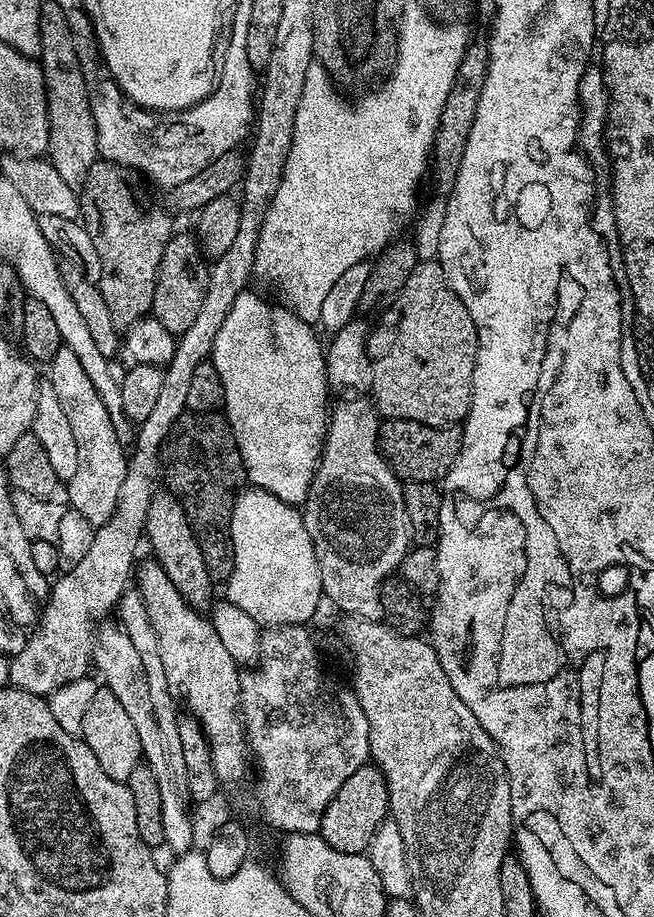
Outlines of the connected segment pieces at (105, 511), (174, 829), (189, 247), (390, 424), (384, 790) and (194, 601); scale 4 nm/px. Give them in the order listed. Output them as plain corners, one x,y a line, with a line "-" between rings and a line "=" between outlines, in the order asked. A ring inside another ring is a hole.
61,346
50,361
50,368
54,394
58,394
58,402
66,413
74,442
78,445
78,471
66,484
68,500
72,503
69,505
71,511
80,512
93,526
99,526
108,521
110,514
114,514
118,490
122,488
122,478
126,478
128,456
120,446
122,437
116,433
112,416
106,410
98,390
94,390
94,382
90,382
86,370
82,370
82,362
78,362
78,354
=
108,622
99,625
98,631
94,636
95,671
100,671
101,677
99,676
99,679
102,681
103,687
110,689
114,694
114,698
118,698
118,702
126,710
126,714
131,719
135,732
138,733
138,742
140,743
143,763
148,765
149,770
154,774
154,778
158,778
158,790
162,794
162,830
164,831
164,844
166,848
169,848
172,854
187,852
193,847
192,820
188,817
187,806
184,805
185,797
183,795
180,797
176,793
176,784
171,780
174,773
170,762
166,758
166,746
162,743
162,733
159,730
158,722
154,718
154,706
150,702
150,689
146,683
146,670
142,666
142,658
138,654
137,647
134,646
134,642
130,640
130,634
126,634
126,630
120,627
119,623
106,623
=
173,235
166,250
162,250
162,262
158,266
158,278
154,286
154,302
150,315
166,330
174,334
185,332
198,318
198,309
202,307
202,298
206,298
209,265
197,244
195,235
=
385,419
380,425
380,452
392,471
405,480
443,481
444,475
460,453
461,429
456,426
435,428
413,420
=
369,762
363,764
334,794
334,798
326,806
322,814
319,835
334,850
342,854
364,854
367,853
371,839
384,820
389,819
388,811
388,783
384,773
=
157,490
152,494
152,501
146,510
144,523
146,544
152,547
151,555
166,570
170,582
178,586
178,590
186,597
189,604
197,610
211,609
214,603
212,588
214,581
206,570
206,561
202,558
202,550
198,550
198,538
194,538
194,530
190,530
190,522
186,518
186,510
176,497
167,490

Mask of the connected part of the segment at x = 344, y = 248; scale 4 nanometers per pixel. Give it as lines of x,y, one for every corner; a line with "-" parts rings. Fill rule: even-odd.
418,6
418,8
408,8
405,7
402,12
402,31
399,33
397,42
396,42
396,55
394,57
394,63
391,65
390,71
387,73
384,85
381,86
377,92
368,92
364,97
358,99
354,104
352,102
343,102
342,104
336,104
336,102
328,102
328,106
320,106
320,104
316,104
316,100
320,100
320,84
316,84
316,80
320,80
320,75
325,72
323,65
319,62
313,62
313,64
308,67
308,84
304,87
304,98
301,103
300,109
298,110
298,114
296,115
296,121
293,126
293,134
292,134
292,145
290,146
290,154
286,158
286,164
284,166
284,177
282,178
282,182
278,186
278,190
275,191
273,198
268,203
268,208
264,212
263,222
260,225
260,232
258,242
255,246
255,266
253,268
253,273
259,278
259,276
268,281
276,284
280,290
279,299
285,308
288,308
295,314
296,317
302,318
306,323
315,325
321,316
322,310
322,300
326,298
326,295
330,292
334,283
338,282
338,278
342,276
343,271
348,270
350,266
354,266
356,264
361,264
364,261
367,261
369,258
375,257
377,254
384,251
385,248
388,247
389,244
392,243
393,240
397,239
401,235
400,230
407,226
408,219
412,216
412,211
416,208
416,195
420,192
420,183
423,180
426,180
426,177
430,172
430,157
432,155
432,143
434,142
434,138
436,137
436,131
438,130
438,122
442,118
442,110
446,106
446,98
450,96
450,90
454,86
454,82
456,81
456,75
458,74
458,66
462,62
462,58
466,50
468,49
470,43
470,35
468,36
468,32
463,28
460,24
439,24
439,19
433,18
423,7

